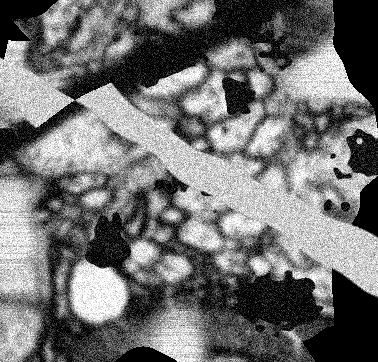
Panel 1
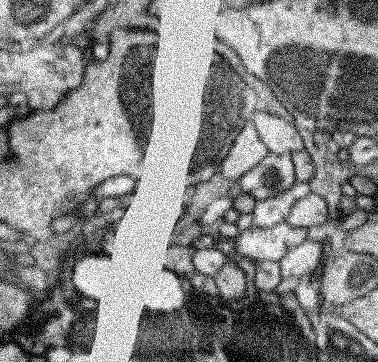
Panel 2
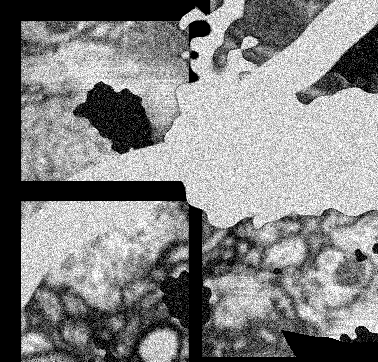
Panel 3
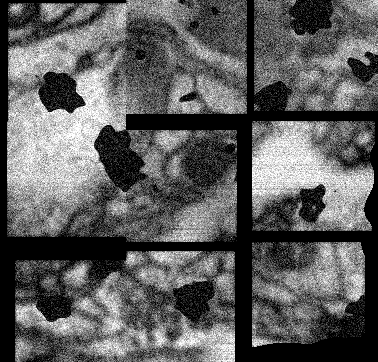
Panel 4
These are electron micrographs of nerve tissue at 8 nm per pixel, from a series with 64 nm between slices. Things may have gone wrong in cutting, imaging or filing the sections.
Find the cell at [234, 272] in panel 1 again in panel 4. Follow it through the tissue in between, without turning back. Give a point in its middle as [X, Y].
[208, 267]

